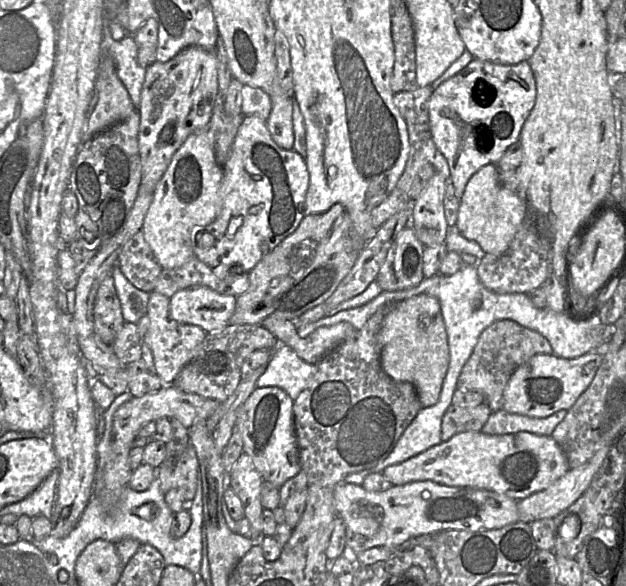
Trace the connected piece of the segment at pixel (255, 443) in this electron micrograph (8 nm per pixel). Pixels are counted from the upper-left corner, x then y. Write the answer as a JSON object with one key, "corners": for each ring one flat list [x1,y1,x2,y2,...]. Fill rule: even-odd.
{"corners":[[256,387,237,412,235,427,243,440,243,452,250,455,262,478,280,488,301,469,294,432,294,401,279,387]]}

